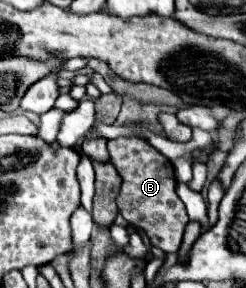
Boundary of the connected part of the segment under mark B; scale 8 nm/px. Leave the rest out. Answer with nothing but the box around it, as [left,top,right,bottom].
[109,138,189,254]

